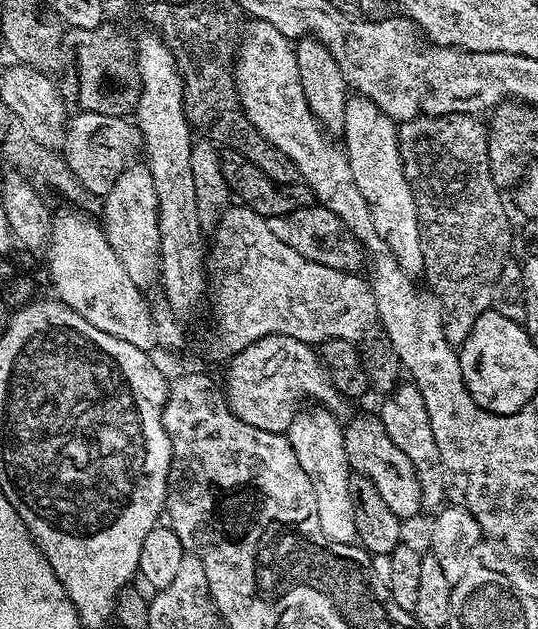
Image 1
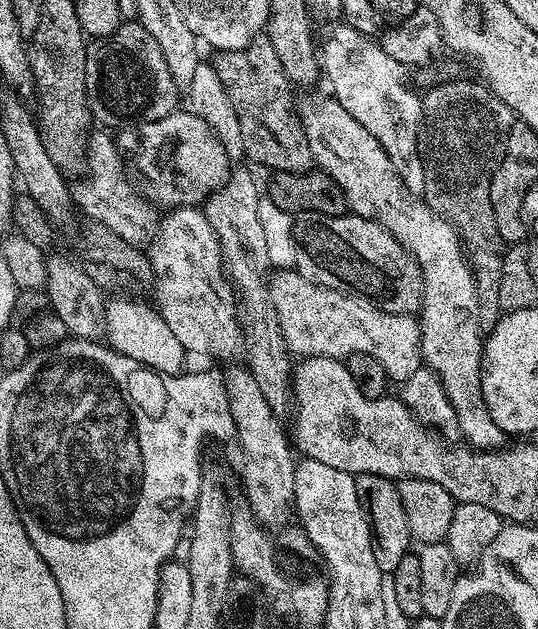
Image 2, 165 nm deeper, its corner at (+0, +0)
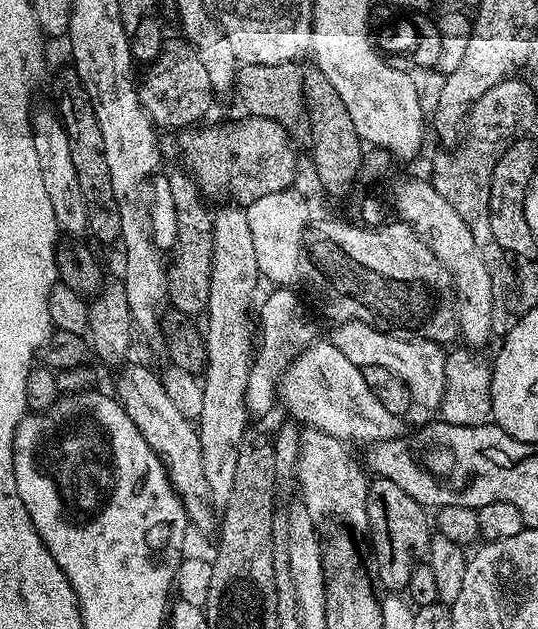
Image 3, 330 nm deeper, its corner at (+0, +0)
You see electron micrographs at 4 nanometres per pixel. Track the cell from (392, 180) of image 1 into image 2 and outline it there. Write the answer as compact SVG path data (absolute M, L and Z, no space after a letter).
M337 22L322 40L322 72L328 76L331 95L382 146L404 185L413 194L423 193L424 163L420 157L420 119L424 113L421 93L412 92L404 77L405 65L390 58L370 36L358 34L349 24Z

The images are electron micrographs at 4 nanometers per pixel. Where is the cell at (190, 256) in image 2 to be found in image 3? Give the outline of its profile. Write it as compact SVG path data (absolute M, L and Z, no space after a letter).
M328 338L318 341L317 344L309 343L291 357L289 366L280 379L278 400L282 408L284 404L285 410L292 415L289 417L293 421L309 428L322 430L352 446L357 446L356 444L371 446L405 435L403 424L405 421L399 416L390 414L390 410L386 410L386 406L382 406L382 402L374 398L374 390L366 386L363 371L358 366L354 366L354 362L350 362L350 358L346 358L346 354L342 354L342 350L338 350L338 346L334 346Z

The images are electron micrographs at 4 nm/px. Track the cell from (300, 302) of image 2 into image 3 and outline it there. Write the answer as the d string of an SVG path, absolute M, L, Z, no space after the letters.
M346 320L337 323L335 327L330 333L332 344L338 346L338 350L342 350L342 354L354 362L354 366L361 370L370 366L386 366L386 370L394 370L394 374L406 382L413 405L439 409L446 394L446 352L441 345L429 340L405 338L360 321Z

